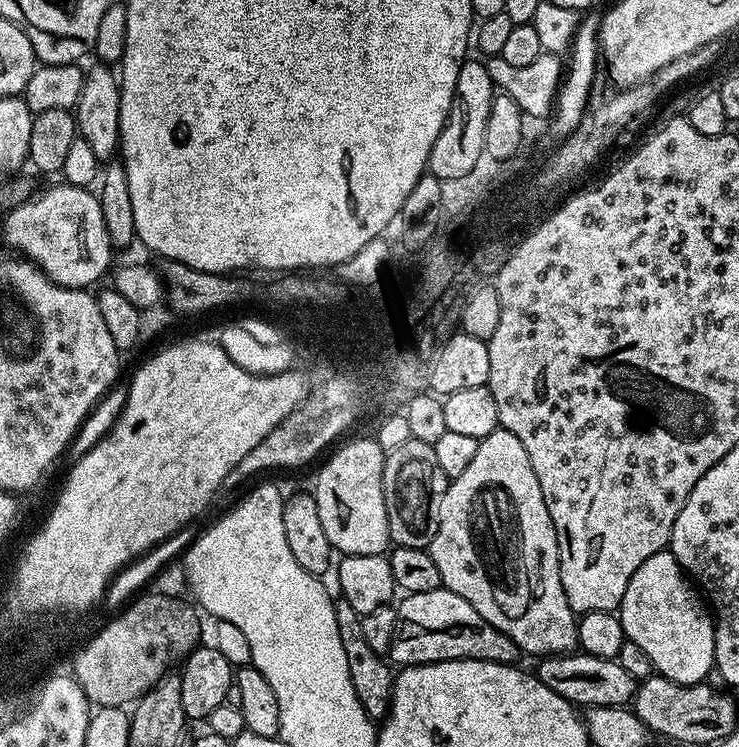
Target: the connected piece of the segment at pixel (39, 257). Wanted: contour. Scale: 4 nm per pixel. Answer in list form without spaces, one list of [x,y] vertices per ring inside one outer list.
[[[59,183],[11,209],[4,222],[4,236],[13,253],[31,260],[58,287],[88,290],[95,280],[103,278],[114,249],[102,218],[99,195],[88,188]]]

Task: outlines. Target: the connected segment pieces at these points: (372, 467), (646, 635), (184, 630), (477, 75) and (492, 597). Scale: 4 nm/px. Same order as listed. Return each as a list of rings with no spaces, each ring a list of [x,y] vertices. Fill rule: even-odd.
[[[376,438],[352,440],[344,444],[316,476],[314,495],[322,530],[337,553],[384,554],[389,551],[388,515],[384,501],[384,458],[386,452]]]
[[[671,550],[650,554],[626,586],[618,615],[624,635],[646,650],[653,669],[679,684],[698,684],[709,679],[716,662],[716,626],[707,603],[700,604],[697,589]]]
[[[156,592],[150,593],[149,596],[144,595],[145,594],[137,595],[135,599],[133,599],[131,603],[129,603],[127,607],[123,609],[123,611],[121,611],[119,614],[116,614],[121,614],[121,616],[114,617],[108,625],[105,626],[104,624],[103,627],[101,627],[99,631],[95,633],[92,639],[87,640],[84,644],[79,645],[77,652],[80,653],[78,653],[77,656],[72,660],[73,669],[71,668],[71,671],[74,673],[77,682],[79,682],[82,686],[82,690],[86,694],[89,705],[99,706],[102,708],[118,708],[121,706],[131,705],[133,702],[139,700],[141,696],[146,695],[146,693],[163,678],[163,676],[169,675],[171,668],[168,667],[170,667],[175,660],[177,660],[177,662],[183,661],[192,652],[193,648],[197,647],[197,645],[201,643],[200,620],[198,617],[196,617],[197,609],[193,607],[191,603],[189,603],[190,605],[183,604],[182,601],[175,600],[175,598],[172,596],[159,596],[159,594]]]
[[[465,59],[464,65],[458,70],[456,97],[452,100],[452,109],[430,150],[427,171],[441,181],[470,175],[478,165],[478,158],[485,151],[486,128],[491,114],[494,85],[488,73],[487,63],[479,64],[472,59]]]
[[[499,427],[480,441],[466,471],[451,477],[446,494],[442,494],[442,506],[438,506],[438,518],[438,534],[434,534],[426,550],[434,558],[434,566],[438,566],[443,587],[466,598],[486,622],[509,636],[521,653],[543,658],[566,656],[580,648],[578,616],[566,598],[566,590],[562,590],[554,522],[550,510],[546,510],[538,474],[530,466],[530,454],[514,434]]]

